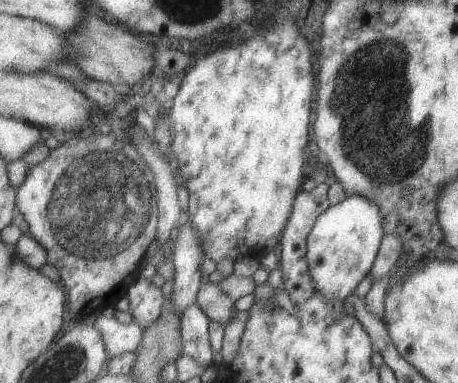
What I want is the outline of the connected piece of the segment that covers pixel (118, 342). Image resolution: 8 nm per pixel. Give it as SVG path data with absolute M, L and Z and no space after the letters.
M124 297L118 306L106 308L97 317L95 327L102 333L110 358L122 356L124 353L135 352L142 342L146 329L134 321L131 325L121 323L116 317L117 310L128 312L131 300Z

